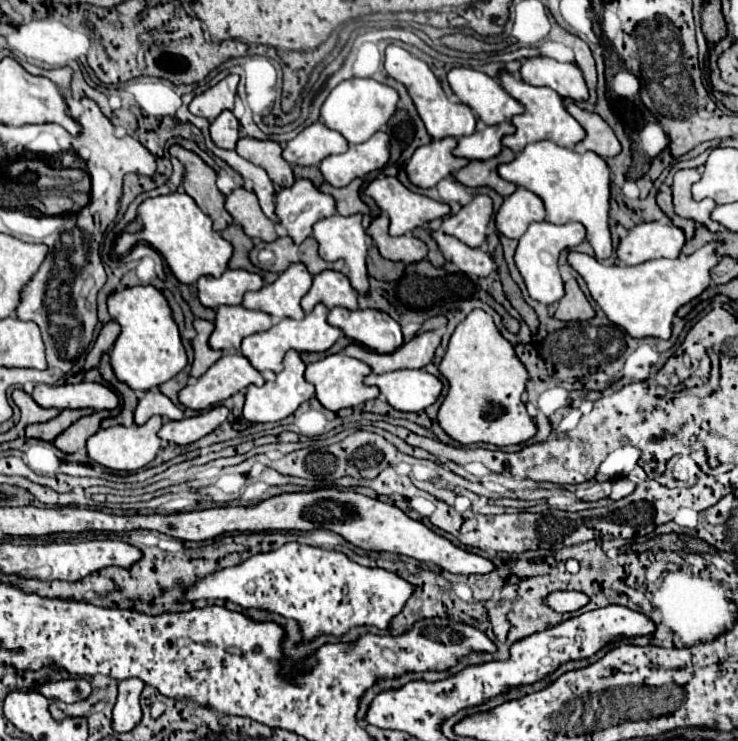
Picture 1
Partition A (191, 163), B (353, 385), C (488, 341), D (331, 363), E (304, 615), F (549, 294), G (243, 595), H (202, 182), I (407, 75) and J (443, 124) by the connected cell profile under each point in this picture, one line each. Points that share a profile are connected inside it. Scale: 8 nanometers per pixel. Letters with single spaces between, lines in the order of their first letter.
A H
B D
C
E G
F
I J

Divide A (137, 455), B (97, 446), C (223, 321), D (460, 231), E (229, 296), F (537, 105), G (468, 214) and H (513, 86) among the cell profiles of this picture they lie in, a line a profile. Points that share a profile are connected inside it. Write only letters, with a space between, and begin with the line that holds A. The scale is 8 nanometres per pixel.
A B
C
D G
E
F H

